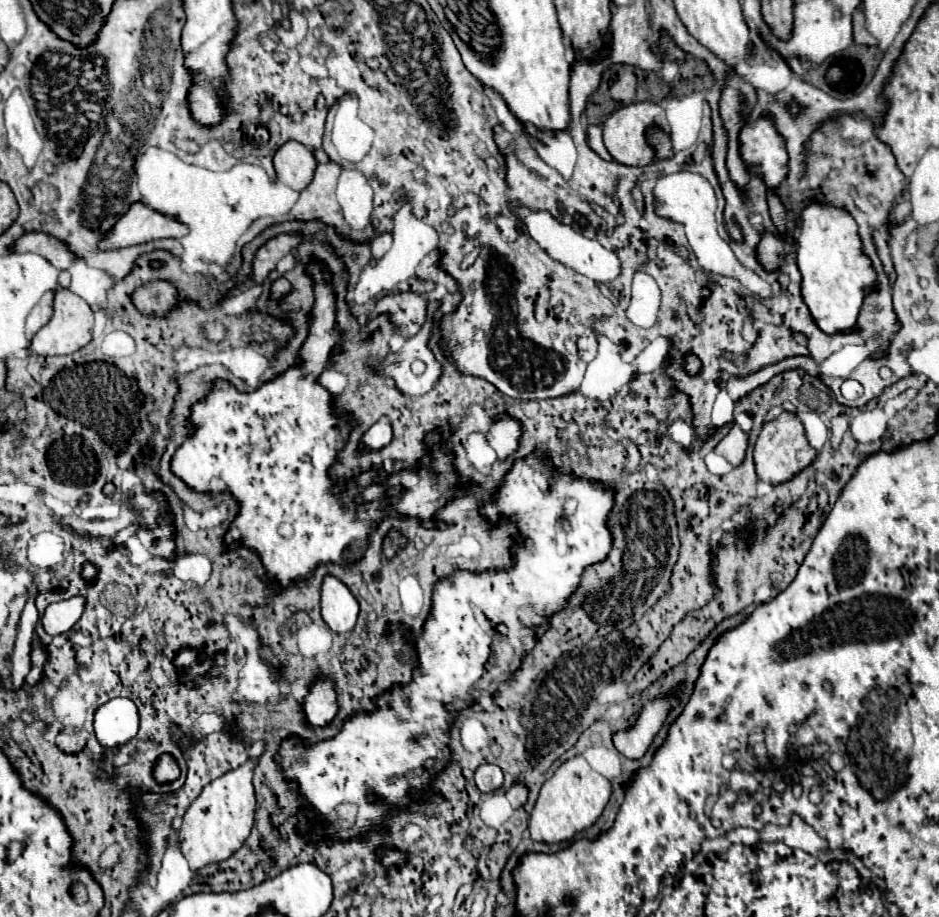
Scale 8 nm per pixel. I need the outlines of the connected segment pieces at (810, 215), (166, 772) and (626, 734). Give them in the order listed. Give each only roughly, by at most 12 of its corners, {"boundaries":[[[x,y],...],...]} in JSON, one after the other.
{"boundaries":[[[819,202],[801,212],[801,292],[825,334],[849,332],[871,260],[855,220]],[[161,754],[153,766],[157,784],[177,780],[181,774],[171,754]],[[659,696],[637,722],[613,734],[615,748],[641,758],[677,698]]]}

